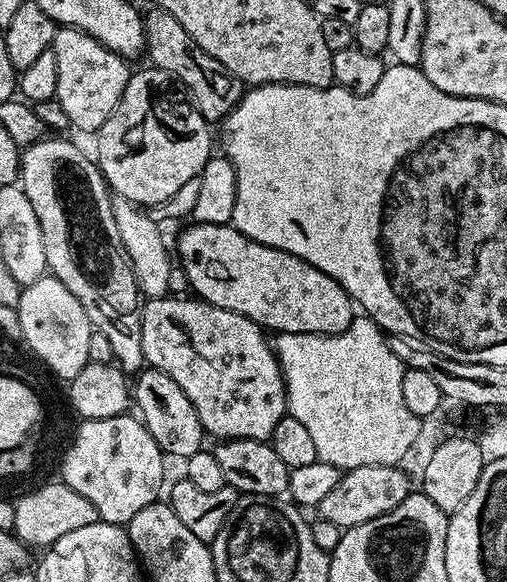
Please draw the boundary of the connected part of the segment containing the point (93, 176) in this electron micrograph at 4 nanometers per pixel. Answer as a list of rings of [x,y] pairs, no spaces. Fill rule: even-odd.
[[[43,138],[20,152],[20,186],[40,222],[46,267],[84,306],[91,329],[108,338],[114,363],[127,374],[137,374],[146,364],[140,342],[144,300],[112,216],[112,193],[91,157],[89,160],[72,141],[62,140],[66,138],[50,139]]]

